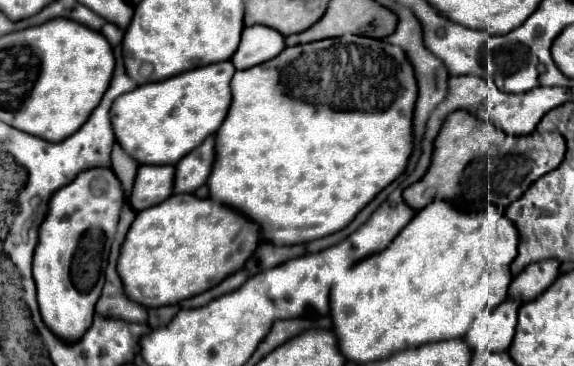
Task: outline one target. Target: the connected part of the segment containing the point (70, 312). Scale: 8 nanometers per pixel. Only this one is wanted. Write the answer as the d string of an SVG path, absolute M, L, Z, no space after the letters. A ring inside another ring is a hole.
M86 169L86 173L78 173L78 177L72 181L72 185L66 185L62 187L60 191L56 191L50 201L48 201L48 213L38 229L38 245L34 249L34 261L32 261L32 275L34 275L34 281L36 281L36 289L38 289L38 305L40 305L40 313L42 313L42 319L44 323L64 341L76 341L78 337L82 337L82 333L86 333L86 329L92 325L92 317L94 317L94 305L100 297L100 291L102 291L102 285L104 285L104 271L106 271L106 263L108 263L108 255L110 255L110 245L114 241L114 235L116 235L116 225L118 225L118 219L120 219L120 211L122 211L122 205L124 205L124 189L122 189L122 183L120 179L116 177L116 173L112 169Z

